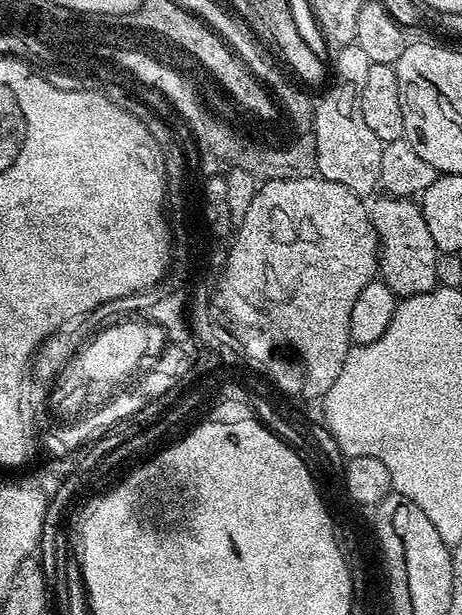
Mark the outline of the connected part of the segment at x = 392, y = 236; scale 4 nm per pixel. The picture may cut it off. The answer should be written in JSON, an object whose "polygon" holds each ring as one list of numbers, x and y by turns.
{"polygon":[[385,195,370,208,372,229,380,238,380,258,378,272,384,284,398,298,426,294,437,287,436,258,438,249,434,246,434,238,430,238,430,230,426,227,423,207,415,199,402,196]]}

